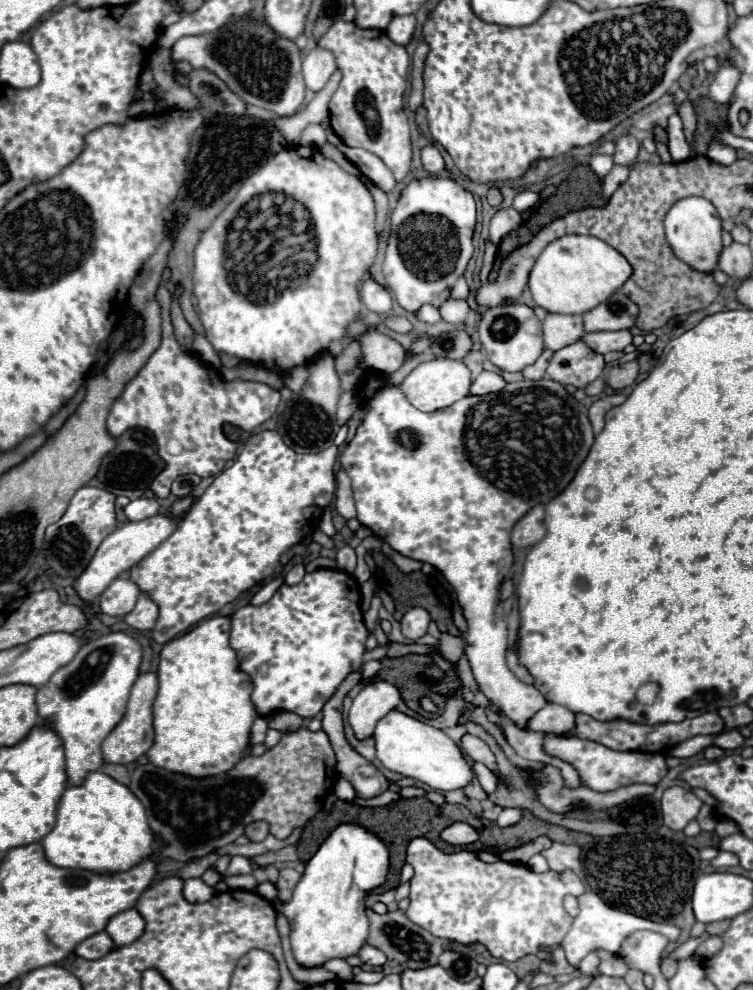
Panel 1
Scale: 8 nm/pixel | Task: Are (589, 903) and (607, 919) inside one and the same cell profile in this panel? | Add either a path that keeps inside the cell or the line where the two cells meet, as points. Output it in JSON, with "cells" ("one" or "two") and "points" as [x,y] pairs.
{"cells":"one","points":[[597,906]]}

